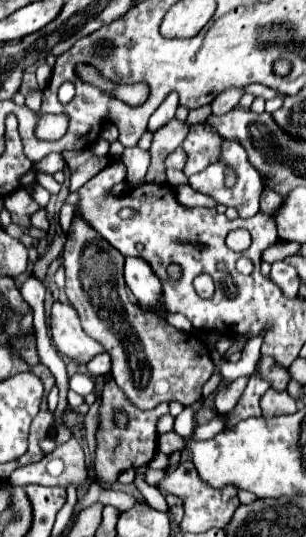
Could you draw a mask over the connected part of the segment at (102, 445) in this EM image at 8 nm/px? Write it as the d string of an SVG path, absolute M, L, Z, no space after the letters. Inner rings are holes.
M111 379L107 381L103 395L101 395L101 407L99 407L99 425L95 431L95 439L97 439L97 447L95 447L95 465L93 465L93 481L103 483L103 485L113 485L117 481L117 477L135 467L145 467L157 453L157 421L159 417L169 413L169 403L161 403L155 409L149 411L141 411L137 409L127 397L125 393L117 387L117 383ZM115 409L123 409L129 415L129 427L127 429L119 429L113 423L113 411Z

